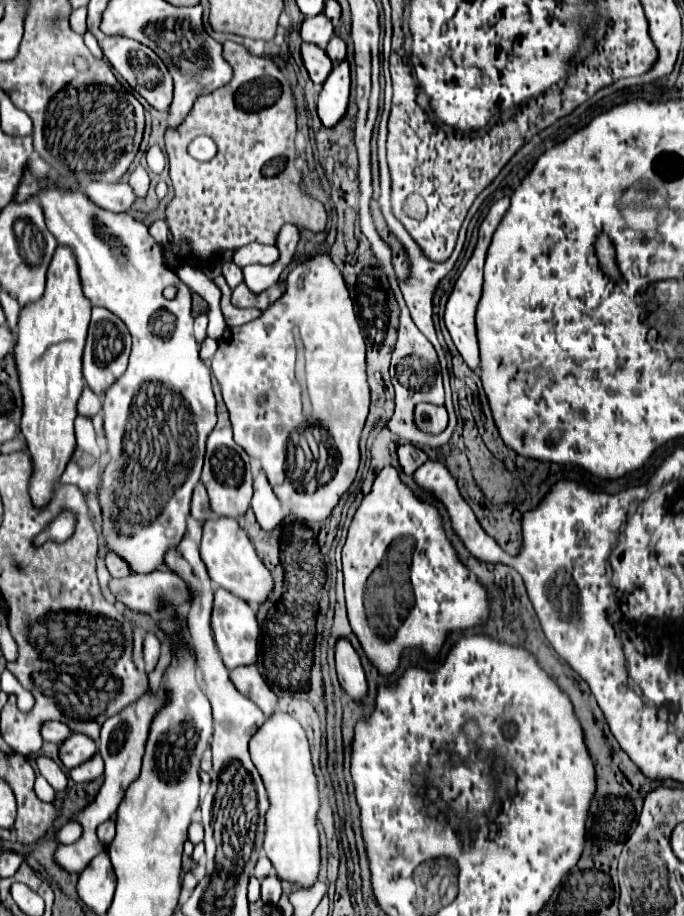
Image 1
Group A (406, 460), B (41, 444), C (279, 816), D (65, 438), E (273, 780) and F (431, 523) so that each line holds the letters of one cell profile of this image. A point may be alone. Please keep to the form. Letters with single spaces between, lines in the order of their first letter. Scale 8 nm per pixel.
A
B D
C E
F

